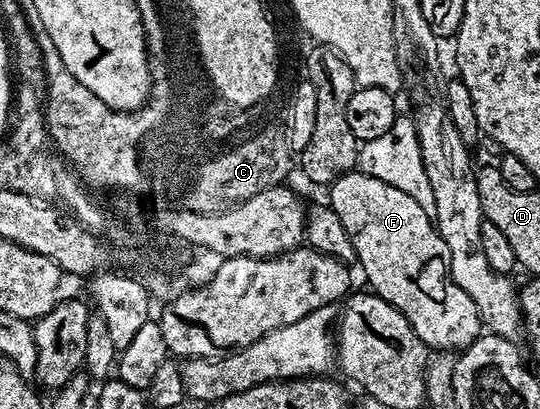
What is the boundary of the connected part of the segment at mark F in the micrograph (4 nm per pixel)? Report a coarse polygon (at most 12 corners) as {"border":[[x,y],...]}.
{"border":[[360,169],[330,184],[366,286],[429,349],[481,333],[417,201]]}

